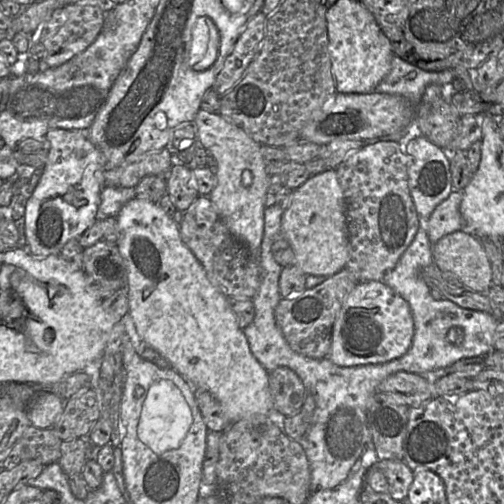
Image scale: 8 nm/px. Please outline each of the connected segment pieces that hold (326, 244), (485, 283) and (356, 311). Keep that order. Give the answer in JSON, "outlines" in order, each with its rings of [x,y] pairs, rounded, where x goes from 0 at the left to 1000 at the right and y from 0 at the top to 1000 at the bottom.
{"outlines":[[[[665,335],[617,347],[603,365],[581,379],[575,407],[562,423],[558,462],[571,474],[581,494],[585,528],[605,546],[649,552],[685,532],[692,512],[688,435],[681,379]]],[[[925,458],[893,462],[857,486],[859,524],[877,542],[899,542],[921,569],[946,581],[964,583],[974,567],[974,522],[954,478]]],[[[716,560],[690,585],[665,633],[647,710],[677,728],[766,720],[806,702],[819,667],[812,603],[758,560]]]]}

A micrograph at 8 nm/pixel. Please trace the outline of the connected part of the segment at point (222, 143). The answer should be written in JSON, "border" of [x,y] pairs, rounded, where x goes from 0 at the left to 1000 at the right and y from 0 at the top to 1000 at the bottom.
{"border":[[[397,216],[383,246],[389,254],[391,280],[431,319],[429,367],[417,383],[415,395],[460,466],[482,482],[504,508],[514,510],[516,520],[518,482],[524,462],[524,419],[528,413],[526,395],[538,349],[526,333],[516,300],[518,286],[502,278],[482,256],[458,244],[435,224],[417,224]]]}

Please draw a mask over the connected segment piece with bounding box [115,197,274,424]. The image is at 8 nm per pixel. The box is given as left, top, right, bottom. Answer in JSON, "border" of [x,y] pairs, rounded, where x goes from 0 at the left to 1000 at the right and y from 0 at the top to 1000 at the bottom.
{"border":[[[274,391],[242,409],[230,437],[234,472],[228,482],[252,536],[254,621],[278,671],[313,696],[383,770],[417,778],[458,841],[542,817],[534,738],[500,702],[450,589],[417,560],[403,526],[361,478],[355,444],[312,403]]]}

